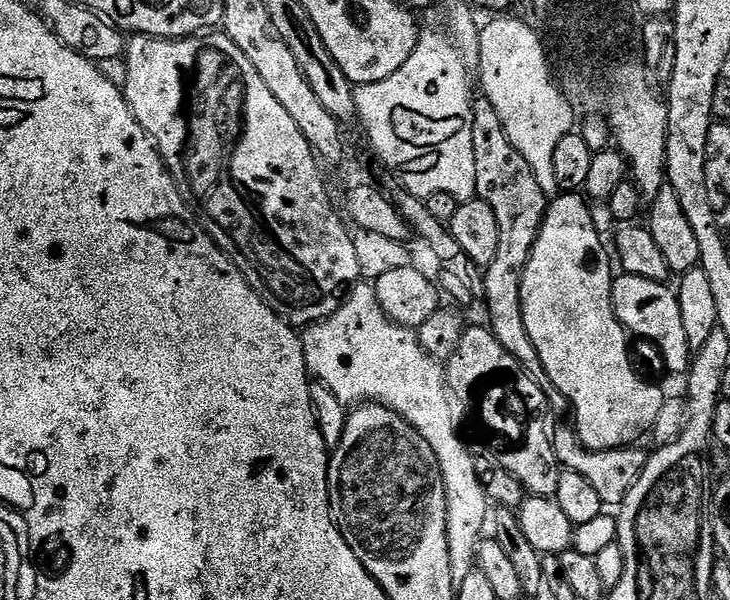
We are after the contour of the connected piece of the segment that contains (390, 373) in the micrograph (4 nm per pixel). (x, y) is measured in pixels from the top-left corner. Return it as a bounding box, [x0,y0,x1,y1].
[302,282,490,582]

